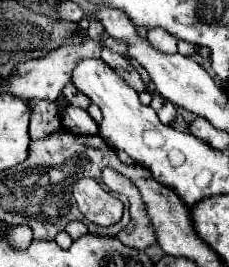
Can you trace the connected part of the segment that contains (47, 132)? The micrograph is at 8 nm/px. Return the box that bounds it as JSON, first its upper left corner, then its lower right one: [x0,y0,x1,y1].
[31,100,61,140]

